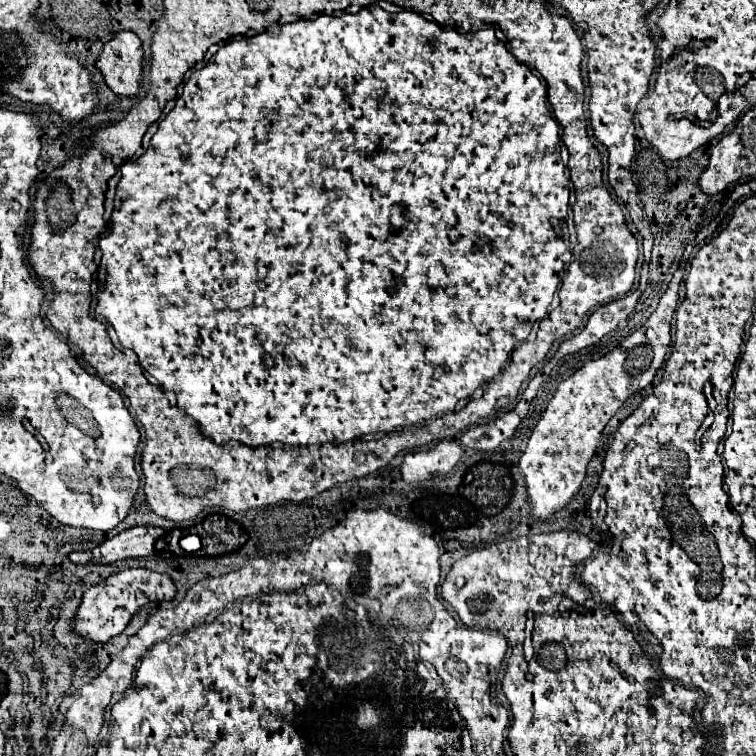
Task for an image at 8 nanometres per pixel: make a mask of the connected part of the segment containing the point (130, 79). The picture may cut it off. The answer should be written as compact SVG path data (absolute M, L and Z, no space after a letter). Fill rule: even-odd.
M121 31L113 37L95 63L105 83L119 97L135 97L143 79L143 47L135 33Z

